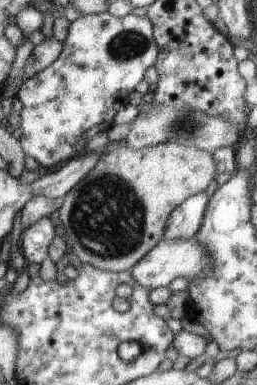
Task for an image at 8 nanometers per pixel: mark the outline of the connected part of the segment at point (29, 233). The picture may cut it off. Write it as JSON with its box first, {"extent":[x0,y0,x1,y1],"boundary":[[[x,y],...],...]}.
{"extent":[18,218,54,264],"boundary":[[[40,218],[21,232],[18,248],[26,263],[40,264],[47,257],[50,241],[54,240],[54,227],[48,218]]]}

